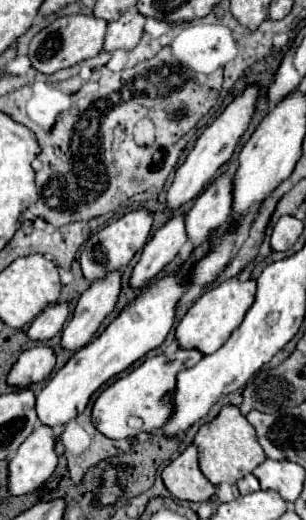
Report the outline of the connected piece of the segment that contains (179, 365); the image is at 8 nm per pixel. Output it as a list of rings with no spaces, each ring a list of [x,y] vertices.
[[[177,350],[177,356],[151,356],[139,368],[115,380],[93,404],[93,426],[111,440],[133,438],[139,432],[153,432],[157,428],[163,428],[163,424],[171,416],[171,408],[163,402],[163,396],[175,390],[175,378],[179,370],[191,368],[191,356],[201,354],[197,350]]]

